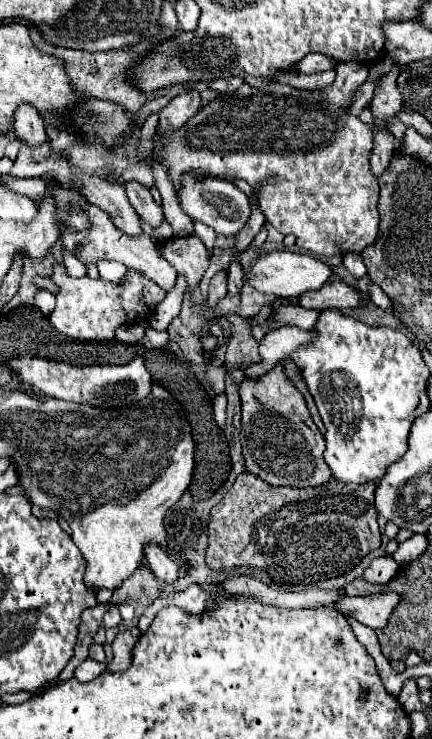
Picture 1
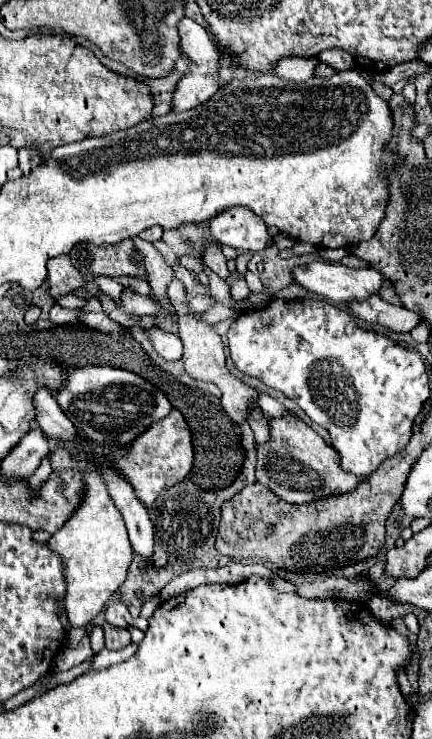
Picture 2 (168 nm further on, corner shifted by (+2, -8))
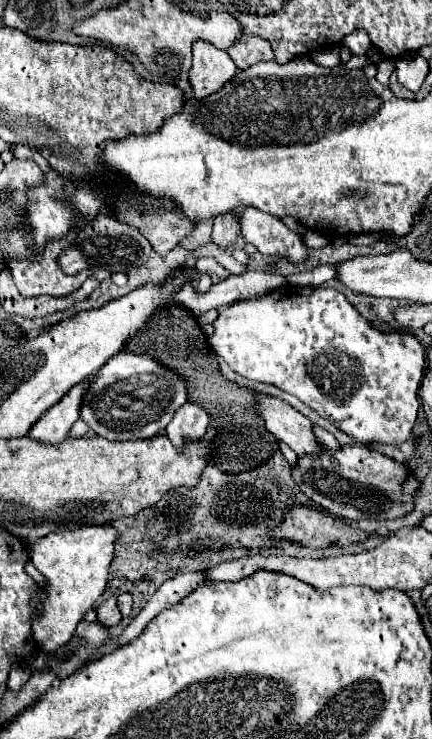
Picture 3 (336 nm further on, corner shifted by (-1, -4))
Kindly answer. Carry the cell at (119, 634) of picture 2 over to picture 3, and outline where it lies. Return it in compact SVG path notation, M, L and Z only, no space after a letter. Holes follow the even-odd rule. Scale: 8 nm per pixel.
M111 596L109 600L105 600L105 602L97 608L97 620L99 620L101 624L109 626L109 628L121 622L121 612L119 612L119 608L117 608L115 596Z

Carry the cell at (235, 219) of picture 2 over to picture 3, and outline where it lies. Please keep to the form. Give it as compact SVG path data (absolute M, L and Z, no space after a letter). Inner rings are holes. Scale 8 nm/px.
M251 206L241 212L241 236L255 244L263 256L291 258L293 264L305 262L311 252L301 234L289 230L279 218Z

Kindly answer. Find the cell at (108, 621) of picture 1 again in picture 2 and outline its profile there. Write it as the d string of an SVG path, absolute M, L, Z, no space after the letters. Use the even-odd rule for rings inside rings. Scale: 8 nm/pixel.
M110 602L106 608L106 622L116 628L128 628L132 624L132 616L122 602Z

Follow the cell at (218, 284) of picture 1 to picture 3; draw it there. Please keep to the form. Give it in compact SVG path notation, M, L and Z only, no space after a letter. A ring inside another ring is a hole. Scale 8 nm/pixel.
M229 210L227 214L219 214L213 222L213 234L211 240L221 246L221 248L229 248L237 242L239 238L239 212L237 210Z

